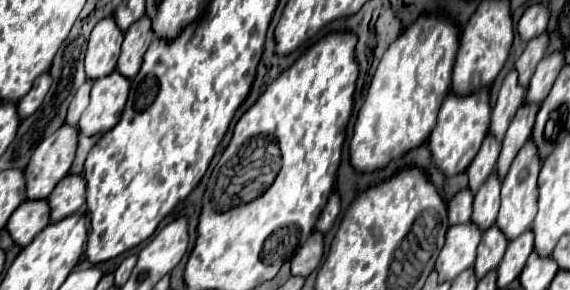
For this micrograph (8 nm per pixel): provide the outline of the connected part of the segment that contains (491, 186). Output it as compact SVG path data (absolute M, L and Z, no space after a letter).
M491 174L489 180L485 182L485 186L481 186L481 190L477 192L477 196L473 200L471 222L481 232L491 228L497 220L497 212L499 212L499 204L501 204L499 190L501 190L501 180L497 178L497 174Z

